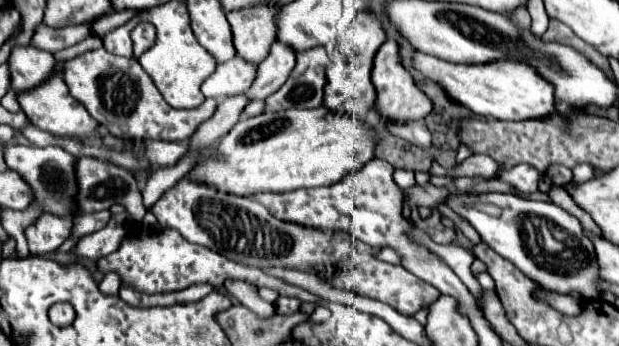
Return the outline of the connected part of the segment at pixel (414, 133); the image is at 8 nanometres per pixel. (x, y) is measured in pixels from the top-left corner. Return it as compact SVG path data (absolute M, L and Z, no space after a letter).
M384 122L382 124L386 126L386 130L390 134L396 134L396 136L402 136L404 140L408 140L410 144L416 144L420 148L428 148L430 146L430 132L428 128L424 126L424 122L406 122L406 124L394 124L394 122Z

